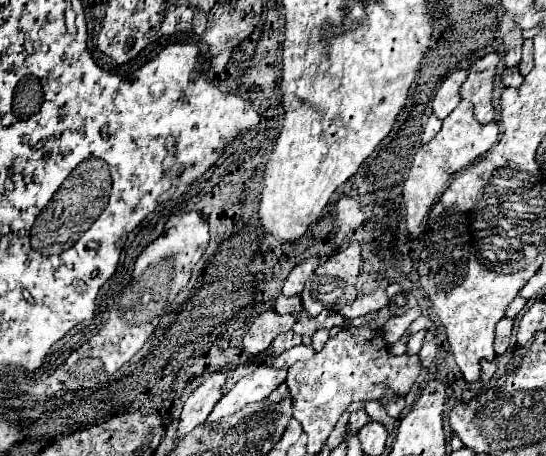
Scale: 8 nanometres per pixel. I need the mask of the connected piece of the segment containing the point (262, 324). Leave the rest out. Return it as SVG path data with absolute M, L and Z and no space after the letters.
M267 310L267 312L259 314L253 320L253 326L249 328L249 332L243 340L245 350L249 354L265 352L271 346L271 342L275 340L275 336L281 332L289 332L295 322L297 322L295 316L281 316L275 310Z

